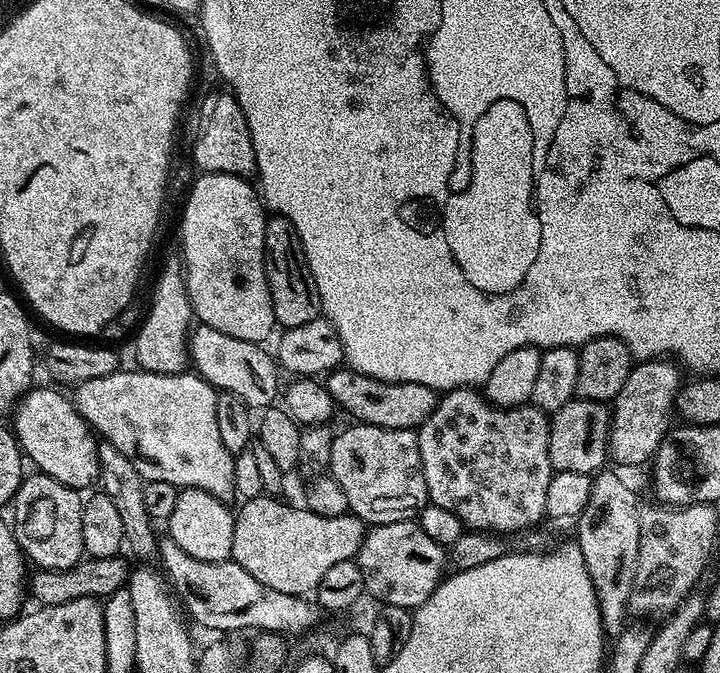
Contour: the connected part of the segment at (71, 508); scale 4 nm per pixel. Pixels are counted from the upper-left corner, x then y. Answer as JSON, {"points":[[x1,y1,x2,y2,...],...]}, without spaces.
{"points":[[43,474,35,475,25,475,20,482,14,501,16,513,10,516,12,530,25,557,31,563,33,560,37,569,66,570,79,563,85,555,82,542,84,500,77,489]]}

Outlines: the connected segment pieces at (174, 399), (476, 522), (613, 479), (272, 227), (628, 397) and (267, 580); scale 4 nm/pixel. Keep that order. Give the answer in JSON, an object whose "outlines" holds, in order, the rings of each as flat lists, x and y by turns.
{"outlines":[[[117,370,114,374,110,374,106,378,92,378,90,382,82,382,75,385,74,403,76,408,82,414,85,423,90,425,105,441,113,444,134,464,134,469,138,470,141,478,146,480,157,480,158,482,170,482,178,489,201,488,210,494,214,494,219,500,228,502,236,496,236,487,234,486,234,462,236,456,222,444,221,435,218,430,216,409,217,389,213,388,199,374,192,370,185,370,178,374,154,374,143,370,123,371]],[[454,388,437,399,436,409,420,424,416,437,430,503,456,515,465,529,523,533,545,519,546,490,554,471,550,462,549,413,530,402,516,408,499,408,476,388]],[[606,468,598,472,593,479,590,502,587,503,582,514,576,519,576,543,582,550,583,562,590,574,596,601,600,607,600,621,604,627,605,637,615,638,626,628,624,619,630,616,628,599,632,593,633,576,637,568,638,540,641,538,640,502,635,492,618,474]],[[272,214,264,221,264,269,268,289,272,295,274,318,281,329,305,325,321,315,320,295,302,250,302,238,294,230,294,222,279,214]],[[668,358,641,360,626,378,626,386,622,386,615,400,611,401,608,455,622,467,636,468,655,457,658,446,670,431,672,418,674,420,676,396,682,385,679,371,681,369]],[[261,494,253,500,243,501,235,513,234,546,231,559,246,574,258,578,262,586,279,590,282,594,307,597,315,593,318,582,334,562,346,562,355,557,362,546,366,525,351,514,323,517,307,506,295,508,283,504,275,495]]]}

